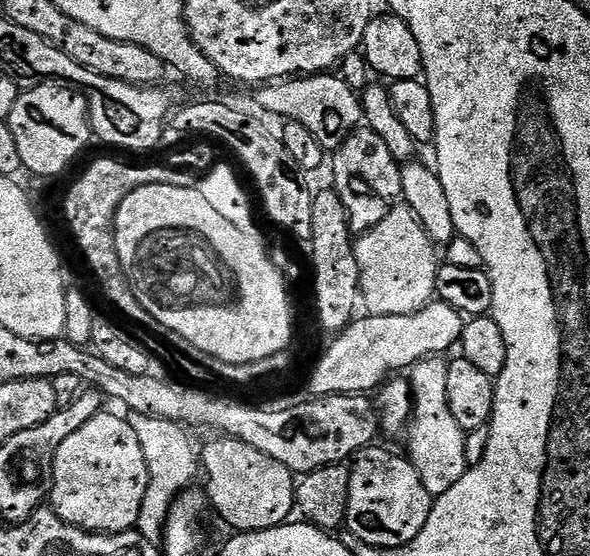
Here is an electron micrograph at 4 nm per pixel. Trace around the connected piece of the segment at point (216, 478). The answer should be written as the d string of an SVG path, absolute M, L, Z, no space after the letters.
M216 437L200 451L200 467L206 471L205 488L209 504L218 510L218 515L234 527L235 532L263 531L280 527L296 511L296 476L280 461L272 461L264 453L252 449L239 439Z

